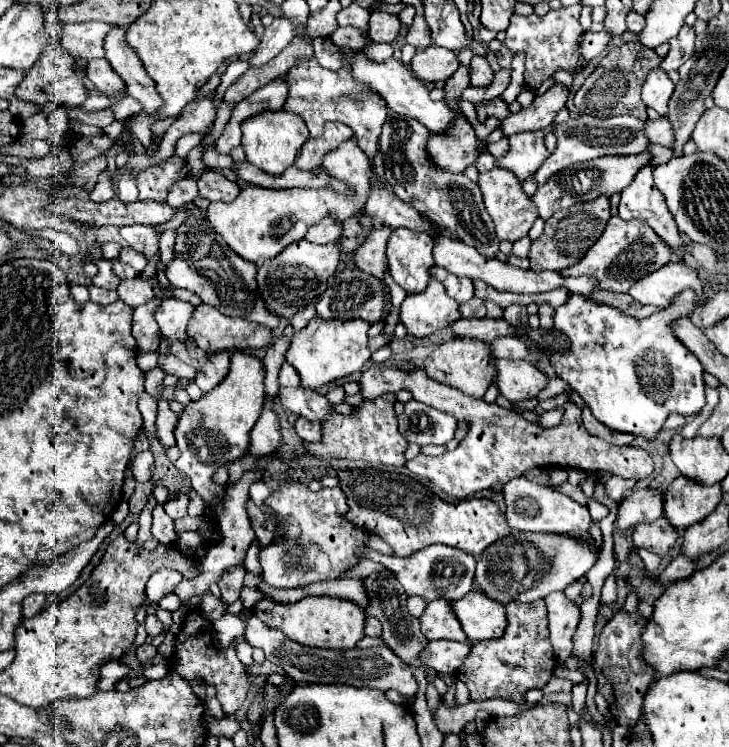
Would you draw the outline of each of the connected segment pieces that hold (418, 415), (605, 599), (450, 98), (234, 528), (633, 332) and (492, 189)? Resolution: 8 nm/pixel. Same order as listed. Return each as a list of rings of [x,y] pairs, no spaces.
[[[408,400],[404,404],[404,412],[398,418],[400,434],[410,444],[448,444],[454,438],[456,432],[456,418],[440,412],[436,408],[430,408],[418,400]]]
[[[612,572],[606,582],[604,582],[604,588],[602,588],[602,598],[600,602],[602,604],[612,604],[616,600],[616,572]]]
[[[458,68],[458,72],[450,78],[450,80],[446,80],[446,104],[452,108],[452,110],[456,110],[456,112],[460,112],[460,108],[456,106],[456,100],[460,98],[460,94],[462,94],[462,90],[468,86],[468,68]]]
[[[246,472],[246,476],[242,476],[242,480],[230,488],[226,488],[226,496],[222,500],[222,504],[218,506],[218,528],[222,532],[222,540],[218,544],[214,544],[208,554],[206,554],[206,560],[202,562],[202,572],[196,576],[196,578],[190,578],[190,580],[182,580],[178,586],[176,586],[176,596],[180,596],[180,602],[182,606],[188,606],[190,598],[192,596],[204,596],[210,588],[210,584],[218,584],[218,580],[222,578],[222,574],[232,568],[232,566],[242,566],[244,564],[244,558],[246,558],[246,550],[250,548],[250,544],[256,540],[256,534],[250,526],[250,518],[246,514],[246,502],[248,502],[248,488],[252,482],[256,482],[256,476],[260,472]]]
[[[686,290],[664,312],[638,320],[608,304],[572,294],[554,310],[554,330],[570,340],[570,348],[554,354],[554,372],[582,396],[604,426],[652,438],[670,414],[694,416],[706,406],[704,368],[670,332],[670,322],[688,316],[698,304],[694,292]]]
[[[492,168],[490,172],[480,174],[478,186],[484,196],[485,209],[488,210],[490,218],[496,226],[498,240],[516,242],[516,240],[524,238],[528,234],[528,230],[532,228],[534,220],[538,218],[538,210],[534,208],[534,202],[522,192],[522,186],[516,180],[516,176],[512,172],[506,172],[504,168]]]

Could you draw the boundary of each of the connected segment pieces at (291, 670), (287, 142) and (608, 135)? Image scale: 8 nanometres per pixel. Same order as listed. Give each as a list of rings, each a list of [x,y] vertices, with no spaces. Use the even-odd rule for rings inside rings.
[[[256,616],[248,620],[246,628],[246,642],[250,646],[262,648],[266,654],[266,660],[280,666],[286,676],[290,676],[294,682],[314,682],[314,684],[348,684],[358,688],[376,688],[376,690],[396,690],[404,698],[412,698],[418,690],[416,680],[412,678],[408,664],[402,662],[390,648],[378,646],[378,648],[352,648],[352,650],[326,650],[326,648],[306,648],[290,638],[286,638],[276,628],[266,628]]]
[[[264,112],[242,124],[242,148],[246,152],[246,160],[270,174],[282,174],[288,166],[294,164],[302,144],[310,138],[310,132],[304,120],[298,114],[290,112]]]
[[[578,116],[578,118],[570,118],[562,124],[554,124],[554,136],[558,138],[558,146],[556,146],[556,158],[558,158],[558,166],[540,166],[538,172],[534,174],[534,180],[538,186],[542,186],[554,172],[564,170],[568,166],[574,164],[582,164],[586,160],[594,160],[598,156],[606,156],[606,154],[640,154],[648,148],[648,138],[642,132],[644,122],[634,118],[634,116],[614,116],[614,118],[594,118],[594,116]]]

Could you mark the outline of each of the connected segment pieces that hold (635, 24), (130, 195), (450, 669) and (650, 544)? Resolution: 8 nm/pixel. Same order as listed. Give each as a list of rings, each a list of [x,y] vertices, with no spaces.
[[[630,12],[626,16],[626,26],[628,26],[628,32],[638,34],[644,28],[644,18],[640,14],[636,14],[636,12]]]
[[[122,174],[120,176],[120,180],[118,180],[118,200],[122,200],[122,202],[134,202],[134,200],[138,200],[138,190],[136,190],[136,180],[132,178],[132,176],[126,176],[126,174]]]
[[[432,640],[422,650],[422,662],[436,670],[456,674],[466,654],[470,652],[470,642],[454,642],[454,640]]]
[[[658,518],[650,524],[638,524],[632,534],[634,548],[646,548],[658,556],[664,556],[674,546],[676,538],[674,528],[664,518]]]

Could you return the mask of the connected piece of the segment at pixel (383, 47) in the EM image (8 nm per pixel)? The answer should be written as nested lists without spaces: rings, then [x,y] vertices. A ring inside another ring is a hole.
[[[368,42],[368,44],[362,48],[362,52],[366,52],[366,56],[370,56],[372,60],[382,62],[382,60],[390,58],[394,50],[392,50],[392,46],[388,46],[388,44],[374,44],[374,42]]]

